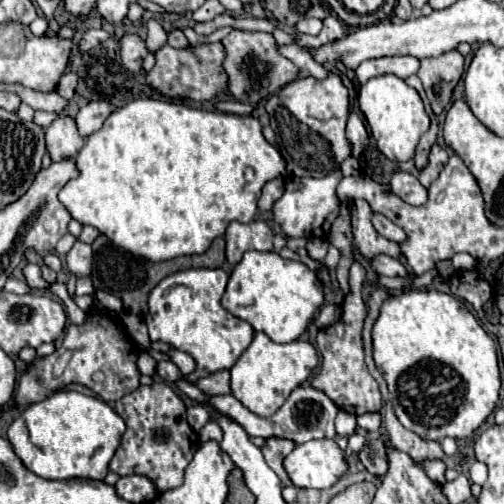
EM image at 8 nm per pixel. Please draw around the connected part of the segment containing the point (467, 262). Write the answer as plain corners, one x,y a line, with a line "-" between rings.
458,253
452,257
452,265
456,269
472,269
472,267
476,267
476,259
470,257
468,253

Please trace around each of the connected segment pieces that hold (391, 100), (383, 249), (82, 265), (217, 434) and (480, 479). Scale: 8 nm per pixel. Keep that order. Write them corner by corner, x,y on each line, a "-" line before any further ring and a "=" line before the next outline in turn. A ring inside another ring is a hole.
380,75
360,87
358,103
360,103
360,111
364,113
364,117
368,121
372,137
376,139
378,149
390,161
396,161
396,163
410,161
414,157
414,149
418,145
418,139
430,127
430,117
424,111
424,103
422,103
420,95
416,93
416,89
408,87
396,75
=
358,199
352,203
352,245
360,251
360,255
370,263
376,255
388,255
398,259
400,245
394,241
384,239
376,233
374,225
370,223
370,207
366,201
=
76,239
74,247
66,255
66,263
68,263
68,269
72,273
76,273
78,277
88,275
92,269
92,247
88,243
82,243
80,239
=
208,421
206,427
200,431
200,439
202,439
202,441
206,441
206,439
216,439
216,441
220,441
220,439
222,439
222,431
220,431
220,427
218,427
214,421
=
474,463
472,467
470,467
470,481
472,483
478,483
478,485
484,485
484,481
486,481
486,477
488,477
488,471
486,471
486,465
484,463

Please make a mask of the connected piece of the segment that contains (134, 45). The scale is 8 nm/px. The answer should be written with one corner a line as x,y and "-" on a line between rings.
124,35
122,41
120,41
120,47
122,47
122,63
124,67
134,75
142,75
144,69
142,69
142,61
148,53
146,49
146,43
138,37
138,35

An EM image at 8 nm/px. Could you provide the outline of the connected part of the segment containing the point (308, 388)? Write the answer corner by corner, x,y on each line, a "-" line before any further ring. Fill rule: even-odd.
300,385
290,393
286,403
288,405
282,405
276,415
272,415
270,419
262,419
262,417
254,415
252,411
248,411
246,407
242,407
242,403
234,395
216,395
214,397
214,407
218,407
218,411
222,411
224,415
230,415
234,421
238,421
250,437
264,437
264,439
278,437
278,439
290,439
294,443
306,443
312,439
326,439
326,437
334,439
336,437
334,417
340,409
322,391
314,389
312,385

